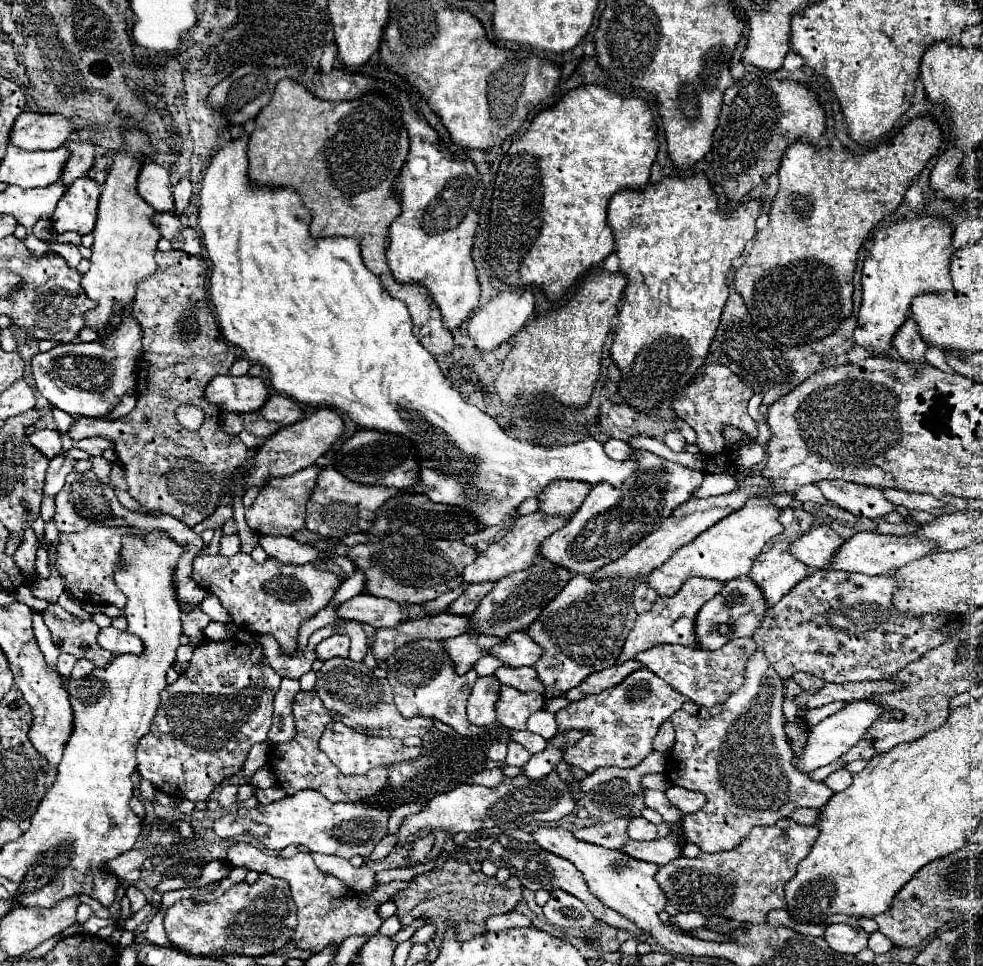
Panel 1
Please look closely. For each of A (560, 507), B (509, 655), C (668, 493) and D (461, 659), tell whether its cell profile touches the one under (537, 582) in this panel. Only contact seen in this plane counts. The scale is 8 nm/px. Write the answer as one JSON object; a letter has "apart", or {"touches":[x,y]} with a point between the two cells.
{"A":"apart","B":{"touches":[512,633]},"C":{"touches":[557,565]},"D":{"touches":[483,634]}}

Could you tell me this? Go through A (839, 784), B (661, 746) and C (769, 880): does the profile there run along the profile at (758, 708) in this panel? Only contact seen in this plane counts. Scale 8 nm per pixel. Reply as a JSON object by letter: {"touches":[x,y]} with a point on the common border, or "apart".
{"A":{"touches":[828,786]},"B":{"touches":[674,735]},"C":{"touches":[746,837]}}

